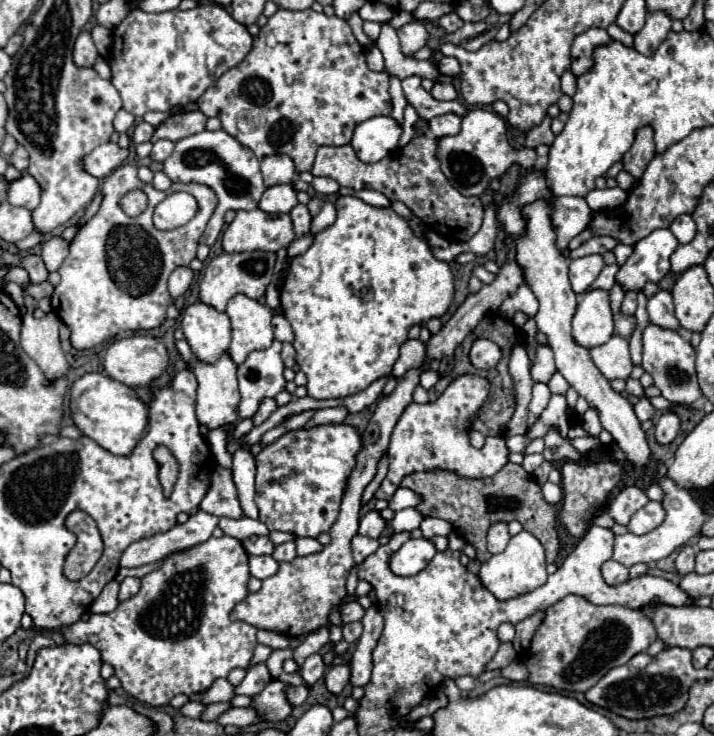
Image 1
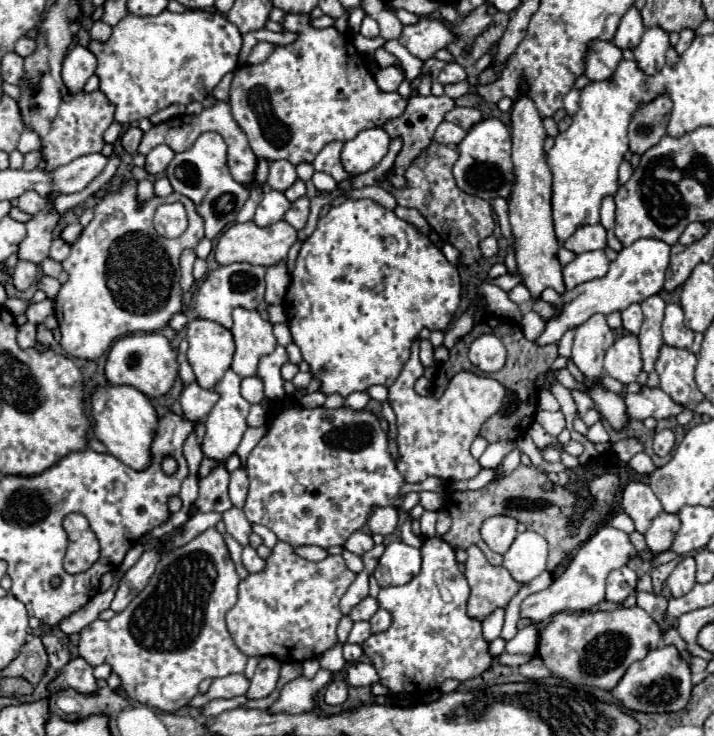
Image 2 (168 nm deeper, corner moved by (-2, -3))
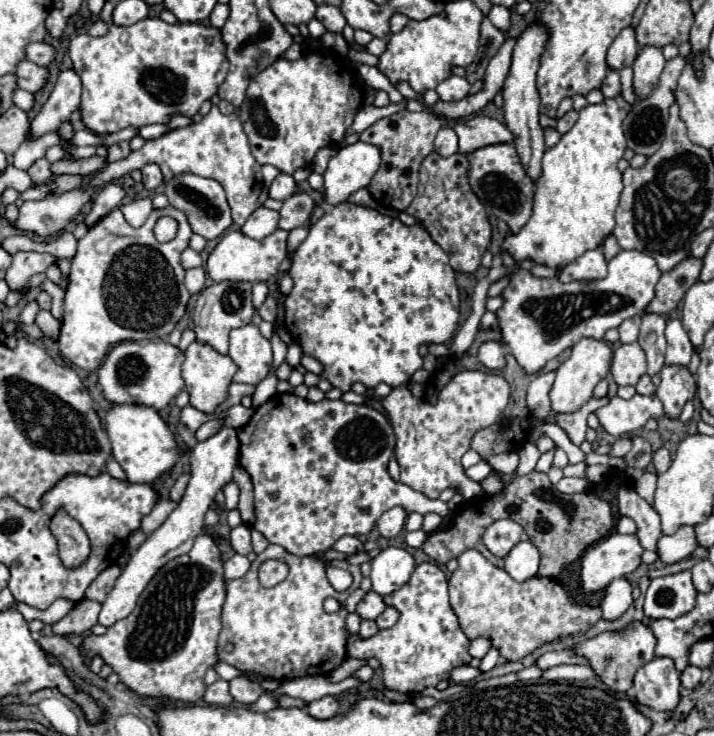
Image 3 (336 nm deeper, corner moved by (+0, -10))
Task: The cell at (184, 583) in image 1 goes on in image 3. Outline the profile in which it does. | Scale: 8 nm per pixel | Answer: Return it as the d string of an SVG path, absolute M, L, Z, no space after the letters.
M207 533L195 539L195 545L189 553L169 561L163 565L155 577L149 581L145 591L141 593L137 607L129 617L117 621L107 629L105 635L89 635L83 641L83 651L87 659L93 655L101 655L107 665L119 675L119 679L139 695L149 697L165 697L171 701L181 701L185 705L193 705L205 695L205 671L213 667L217 657L217 637L221 631L221 607L225 601L225 583L223 583L223 561L215 539Z

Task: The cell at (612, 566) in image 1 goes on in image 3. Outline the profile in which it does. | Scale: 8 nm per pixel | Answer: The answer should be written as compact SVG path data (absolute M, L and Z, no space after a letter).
M615 579L615 581L611 581L609 587L607 587L607 591L605 591L605 599L601 603L603 619L607 619L607 621L619 619L629 609L631 603L633 603L631 583L627 579Z

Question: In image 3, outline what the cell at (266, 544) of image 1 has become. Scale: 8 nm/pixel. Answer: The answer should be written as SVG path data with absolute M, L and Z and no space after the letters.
M237 525L231 529L231 547L235 549L235 553L239 555L247 555L251 553L251 535L249 535L249 527L247 525Z

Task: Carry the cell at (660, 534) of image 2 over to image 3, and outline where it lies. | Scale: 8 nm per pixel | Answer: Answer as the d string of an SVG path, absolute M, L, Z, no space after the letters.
M679 527L673 535L663 535L657 543L657 553L663 563L677 563L693 555L697 549L697 537L693 527Z

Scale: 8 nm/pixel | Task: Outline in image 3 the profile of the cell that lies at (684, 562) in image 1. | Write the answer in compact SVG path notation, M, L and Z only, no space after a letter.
M691 571L657 577L645 593L643 611L649 619L677 619L695 607L695 597Z

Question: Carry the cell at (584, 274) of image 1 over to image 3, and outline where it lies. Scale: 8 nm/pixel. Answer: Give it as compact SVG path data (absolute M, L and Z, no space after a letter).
M601 247L593 251L585 251L581 257L577 257L573 263L565 265L559 271L559 279L563 283L569 281L593 281L593 279L603 279L607 275L607 261L603 257Z

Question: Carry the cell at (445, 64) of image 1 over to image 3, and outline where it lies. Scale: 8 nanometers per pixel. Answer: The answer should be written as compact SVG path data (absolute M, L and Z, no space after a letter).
M453 75L445 81L441 81L435 91L439 93L439 97L443 101L457 101L457 99L463 99L465 95L469 95L469 83L467 83L467 79Z

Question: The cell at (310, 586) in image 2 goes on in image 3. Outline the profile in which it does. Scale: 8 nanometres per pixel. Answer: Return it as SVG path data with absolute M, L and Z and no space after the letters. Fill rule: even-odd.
M269 545L263 553L257 555L257 559L251 563L251 569L241 577L241 579L227 579L225 581L225 603L223 603L223 627L219 633L219 641L217 641L217 655L221 661L233 665L235 669L239 669L243 673L243 677L247 677L249 681L261 681L261 679L275 679L275 681L285 681L285 679L297 679L297 677L305 677L305 675L329 675L333 669L337 669L343 659L347 657L347 639L349 633L345 629L345 617L347 617L347 609L341 607L337 613L325 613L323 609L323 601L327 597L335 597L339 603L343 603L361 583L361 571L359 565L351 565L347 561L323 561L319 555L307 555L307 557L295 557L289 555L283 547L277 545ZM267 559L281 559L289 565L289 575L283 583L265 589L259 579L257 579L257 569L263 561ZM333 565L333 567L341 567L347 569L353 575L353 585L347 591L335 591L331 587L331 583L327 581L325 569ZM233 643L233 651L225 651L225 645Z

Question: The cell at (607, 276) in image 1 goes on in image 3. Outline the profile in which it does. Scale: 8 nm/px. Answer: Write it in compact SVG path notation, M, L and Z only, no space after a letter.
M543 373L541 377L535 377L527 391L527 405L533 417L547 417L551 415L551 403L549 403L549 389L553 385L555 373Z

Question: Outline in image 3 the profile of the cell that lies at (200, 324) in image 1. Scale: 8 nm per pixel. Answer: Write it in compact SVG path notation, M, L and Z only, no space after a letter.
M197 341L191 343L185 351L185 363L183 363L183 379L191 399L191 407L203 413L215 413L215 409L227 399L227 389L235 373L237 373L237 365L229 359L229 355L219 355L213 347Z

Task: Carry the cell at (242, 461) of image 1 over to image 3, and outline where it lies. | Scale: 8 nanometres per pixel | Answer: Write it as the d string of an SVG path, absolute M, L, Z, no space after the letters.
M231 481L223 487L225 493L225 509L237 509L237 501L239 501L239 487Z

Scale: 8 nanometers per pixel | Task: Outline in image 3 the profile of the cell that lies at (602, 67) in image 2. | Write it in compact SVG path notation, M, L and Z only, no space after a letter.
M609 69L607 77L605 77L605 81L603 81L601 93L603 93L605 97L617 97L617 95L621 95L621 81L619 81L619 73L617 73L617 71Z

